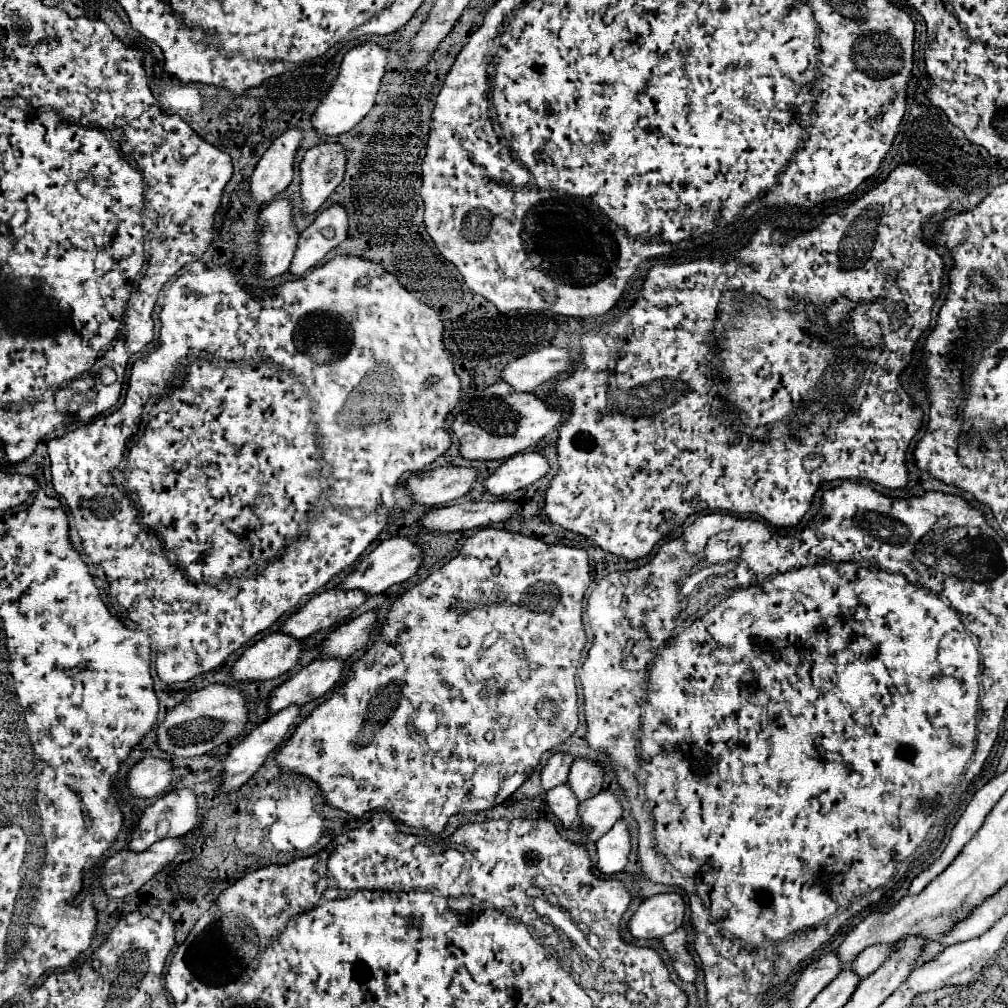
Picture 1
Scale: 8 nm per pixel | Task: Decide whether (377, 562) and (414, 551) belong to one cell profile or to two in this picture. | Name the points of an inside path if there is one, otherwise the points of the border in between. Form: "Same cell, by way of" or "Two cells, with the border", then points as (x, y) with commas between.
Same cell, by way of (395, 560)

